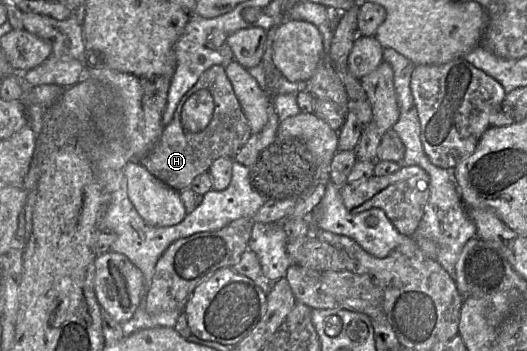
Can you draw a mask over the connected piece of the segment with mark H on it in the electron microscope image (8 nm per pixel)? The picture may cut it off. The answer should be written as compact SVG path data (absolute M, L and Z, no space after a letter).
M216 65L203 72L197 83L182 97L172 120L164 126L159 140L139 163L163 183L180 192L188 189L195 177L207 172L216 159L229 157L234 160L251 134L250 126L234 93L232 84L227 78L225 68Z

